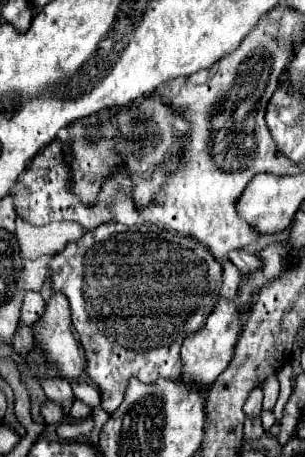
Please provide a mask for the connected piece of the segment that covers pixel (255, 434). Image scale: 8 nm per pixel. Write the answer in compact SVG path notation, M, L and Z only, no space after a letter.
M247 417L245 419L245 439L259 439L263 435L261 419L259 417Z

